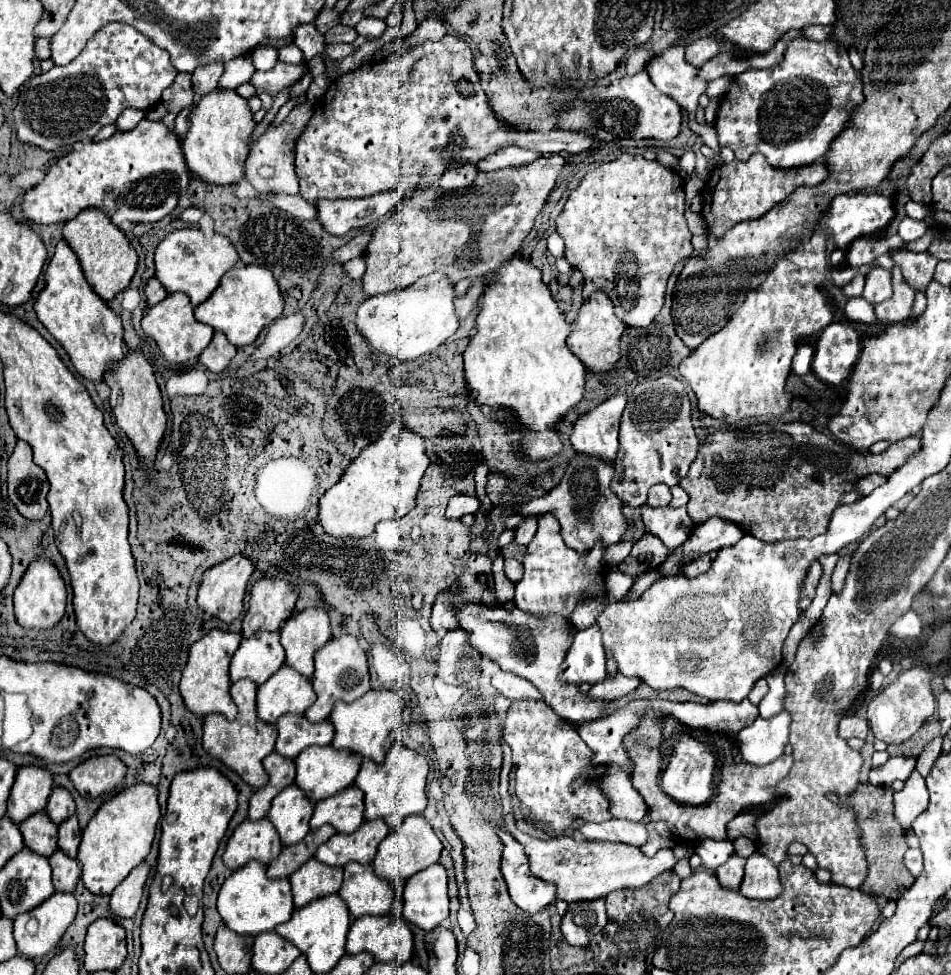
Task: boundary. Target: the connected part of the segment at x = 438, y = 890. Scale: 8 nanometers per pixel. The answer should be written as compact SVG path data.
M439 863L419 871L407 881L405 921L423 931L433 931L439 925L451 927L447 875Z

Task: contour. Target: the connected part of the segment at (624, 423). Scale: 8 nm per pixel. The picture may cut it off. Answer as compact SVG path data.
M673 377L639 383L629 395L627 407L619 427L619 451L615 457L615 477L611 481L613 493L631 507L639 507L647 499L651 485L663 483L667 487L679 485L687 475L689 465L697 455L699 439L691 419L691 403L685 385Z

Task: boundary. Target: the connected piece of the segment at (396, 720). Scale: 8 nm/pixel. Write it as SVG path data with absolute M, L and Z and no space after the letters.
M367 691L361 699L353 703L337 701L329 721L335 727L335 739L331 747L339 751L349 751L361 755L363 759L371 759L377 765L383 765L391 743L395 743L403 735L402 713L405 701L395 691Z

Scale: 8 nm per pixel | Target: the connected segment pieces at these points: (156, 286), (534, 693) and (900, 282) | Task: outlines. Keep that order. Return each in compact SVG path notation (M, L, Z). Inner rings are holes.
M149 279L147 281L147 285L145 285L145 301L147 301L147 307L157 305L165 295L167 295L167 291L163 289L163 285L157 279Z
M497 671L491 679L491 685L501 693L505 695L507 699L515 701L515 699L541 699L543 695L537 691L535 685L531 685L527 679L523 677L517 677L513 673L503 673L503 671Z
M893 267L893 297L875 305L875 317L879 323L899 323L911 317L915 291L903 279L899 267Z

